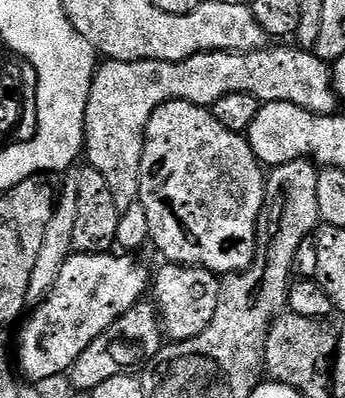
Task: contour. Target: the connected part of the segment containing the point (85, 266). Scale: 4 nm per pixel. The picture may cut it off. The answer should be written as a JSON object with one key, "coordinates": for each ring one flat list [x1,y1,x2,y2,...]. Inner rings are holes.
{"coordinates":[[109,251,83,252,81,254,71,254,63,262,59,274,55,277,50,291,46,293,44,299,33,310,34,317,22,328,22,333,18,336,18,364,22,367,25,378,30,382,40,382,36,380,50,380,53,376,69,373,70,367,88,350,88,346,104,330,112,326,128,310,132,310,135,304,147,295,152,284,151,269,146,269,140,261,134,260,133,255,117,254,109,256]]}

